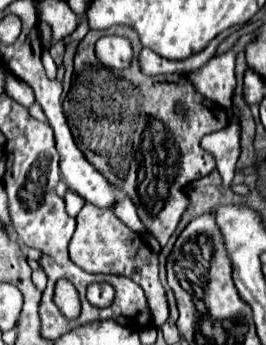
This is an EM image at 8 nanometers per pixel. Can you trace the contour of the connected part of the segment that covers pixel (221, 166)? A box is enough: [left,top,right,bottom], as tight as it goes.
[201,118,246,190]

